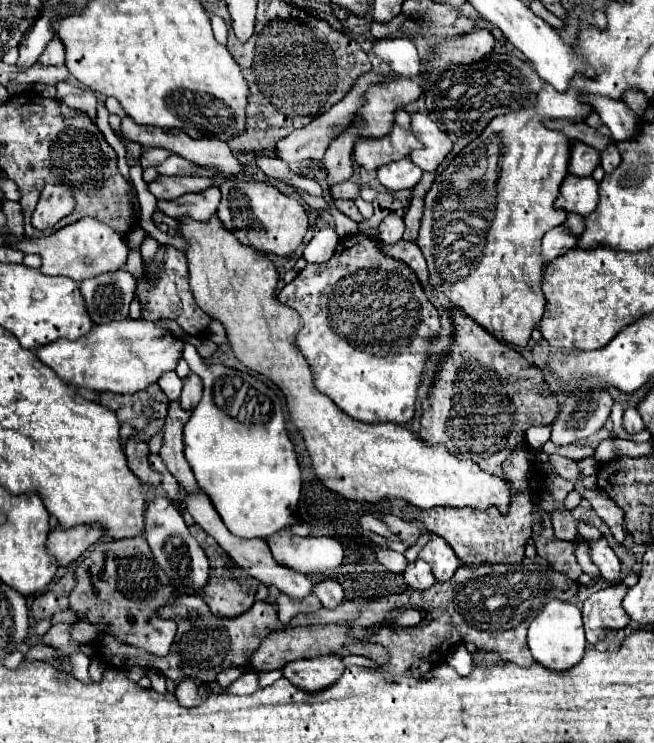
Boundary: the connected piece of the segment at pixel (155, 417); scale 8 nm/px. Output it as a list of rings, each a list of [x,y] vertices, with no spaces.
[[[152,384],[132,396],[100,392],[98,402],[118,416],[122,446],[130,436],[148,442],[154,434],[158,434],[158,430],[164,426],[170,404],[168,396],[160,390],[158,384]]]

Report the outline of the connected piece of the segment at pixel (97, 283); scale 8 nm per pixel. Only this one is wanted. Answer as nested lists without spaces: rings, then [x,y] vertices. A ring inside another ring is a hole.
[[[126,270],[82,280],[80,292],[84,296],[90,320],[94,324],[124,320],[128,316],[128,306],[134,298],[134,288],[136,280]]]

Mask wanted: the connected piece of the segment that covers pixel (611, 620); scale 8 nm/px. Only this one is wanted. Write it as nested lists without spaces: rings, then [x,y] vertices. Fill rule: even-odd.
[[[620,582],[616,586],[608,586],[604,590],[594,592],[582,608],[584,630],[588,644],[596,644],[606,638],[608,632],[622,630],[630,624],[630,616],[622,608],[622,598],[626,594],[626,586]]]

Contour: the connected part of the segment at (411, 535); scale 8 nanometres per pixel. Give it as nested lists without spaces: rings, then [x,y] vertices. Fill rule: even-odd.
[[[392,514],[380,516],[380,520],[390,528],[392,534],[396,534],[396,536],[400,538],[400,542],[402,542],[406,548],[414,546],[414,544],[418,542],[418,538],[420,538],[422,534],[426,534],[424,528],[418,528],[416,524],[408,524],[408,522],[404,522],[404,520],[400,520],[398,516],[392,516]]]

